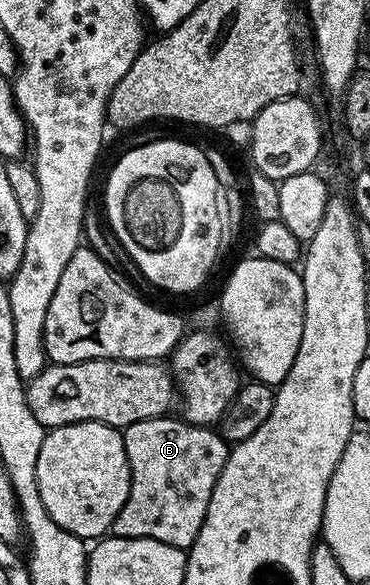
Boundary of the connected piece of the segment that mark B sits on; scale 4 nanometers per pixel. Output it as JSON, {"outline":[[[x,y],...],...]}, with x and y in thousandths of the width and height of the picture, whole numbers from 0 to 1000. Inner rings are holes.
{"outline":[[[443,709],[392,716],[330,735],[338,778],[349,785],[354,831],[349,853],[338,853],[338,867],[327,867],[297,909],[314,918],[349,921],[424,921],[435,928],[457,928],[468,935],[505,942],[532,921],[543,894],[554,894],[554,874],[565,874],[576,832],[586,832],[597,798],[608,798],[614,790],[619,761],[578,732],[516,726],[492,716],[470,720],[468,715],[470,711]]]}

